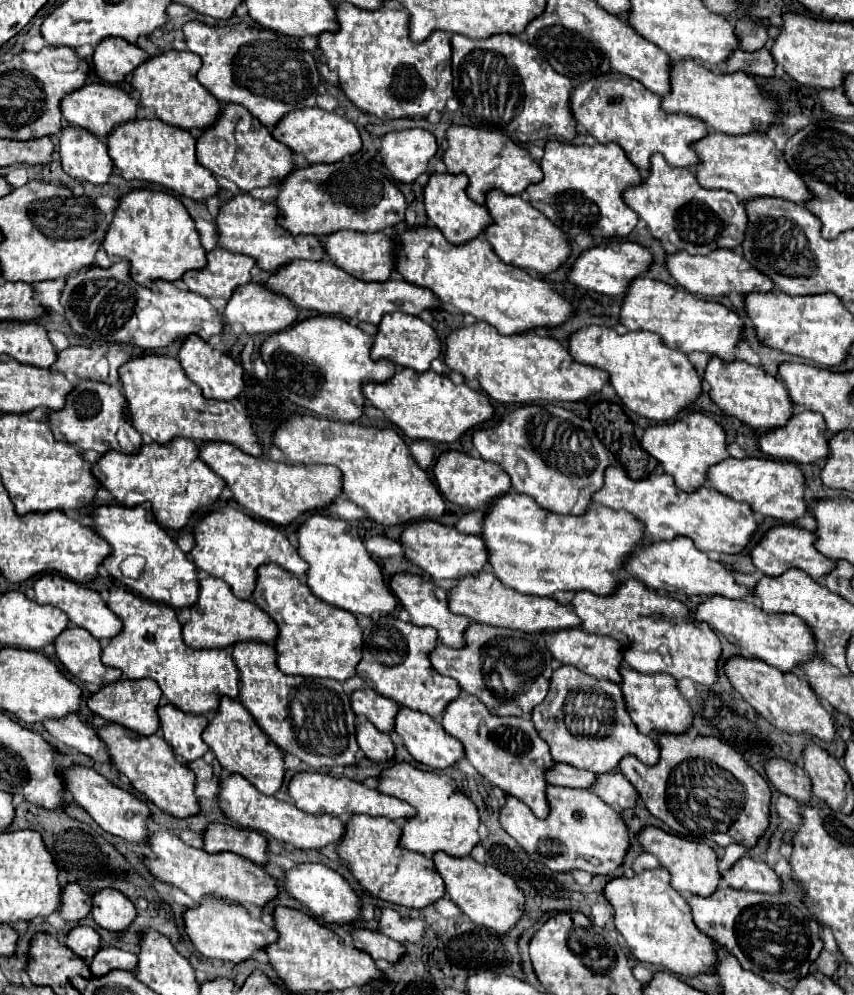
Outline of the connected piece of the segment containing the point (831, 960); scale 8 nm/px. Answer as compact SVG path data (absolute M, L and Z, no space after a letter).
M825 949L819 953L819 957L811 963L811 969L809 971L819 971L819 973L823 973L823 975L827 975L827 977L833 977L833 973L835 973L835 969L837 969L837 959L835 959L835 955L831 955L831 953L827 953Z

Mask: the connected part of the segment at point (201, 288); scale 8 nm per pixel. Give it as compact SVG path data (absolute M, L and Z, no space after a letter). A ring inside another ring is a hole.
M217 247L207 253L207 265L203 269L191 269L191 273L183 275L183 283L189 291L203 297L229 299L235 287L249 283L253 265L253 257Z

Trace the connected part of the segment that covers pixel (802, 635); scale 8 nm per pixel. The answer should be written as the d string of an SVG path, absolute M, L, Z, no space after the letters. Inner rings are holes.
M723 595L707 597L691 613L693 613L693 619L709 623L711 629L723 633L741 651L761 661L767 661L767 665L775 665L777 669L783 669L783 671L793 671L797 663L807 661L817 651L811 629L803 625L803 621L799 621L799 617L795 615L765 613L755 603L747 603L741 599L729 599Z

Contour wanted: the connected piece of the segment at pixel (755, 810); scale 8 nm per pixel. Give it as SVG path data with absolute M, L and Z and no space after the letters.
M661 733L657 745L661 751L657 765L643 765L631 755L619 763L621 773L639 791L649 813L687 839L711 841L719 847L729 843L753 847L769 823L771 791L767 781L717 737L697 735L691 739L685 733Z

